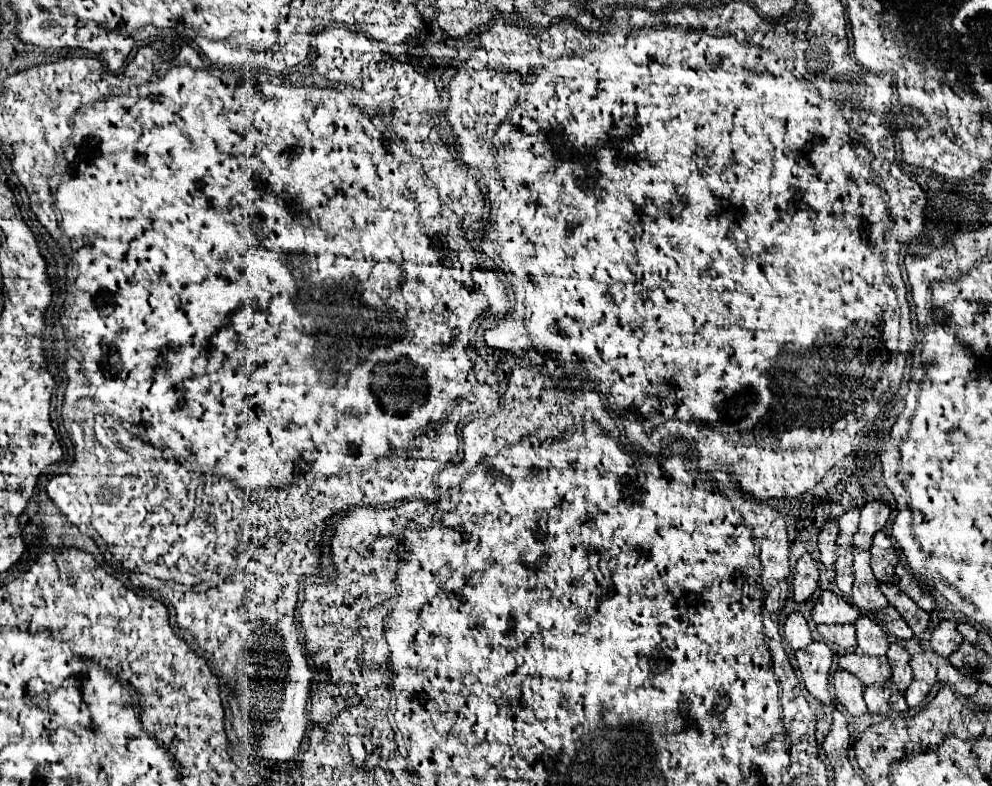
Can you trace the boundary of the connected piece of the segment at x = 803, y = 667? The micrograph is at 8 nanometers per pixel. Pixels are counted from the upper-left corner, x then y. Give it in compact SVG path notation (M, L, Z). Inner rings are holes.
M813 641L811 645L795 653L799 671L807 691L821 703L831 703L829 691L829 667L831 667L831 649L823 641Z

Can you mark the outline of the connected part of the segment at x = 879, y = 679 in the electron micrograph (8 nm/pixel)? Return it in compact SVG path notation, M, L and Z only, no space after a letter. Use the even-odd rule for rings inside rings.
M851 651L839 657L839 667L843 671L853 673L863 687L869 685L879 685L891 679L891 667L887 657L871 657L859 651Z

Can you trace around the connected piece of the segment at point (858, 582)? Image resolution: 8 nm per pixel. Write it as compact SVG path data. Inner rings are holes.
M855 549L853 551L853 567L855 567L855 585L853 585L853 603L861 611L877 611L887 607L887 599L879 589L879 581L871 569L871 553Z

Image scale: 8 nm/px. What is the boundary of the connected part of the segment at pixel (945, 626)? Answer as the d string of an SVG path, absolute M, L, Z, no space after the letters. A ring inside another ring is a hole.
M941 621L941 625L935 627L931 635L931 647L941 657L949 657L957 649L959 643L963 643L963 635L957 631L955 621Z

